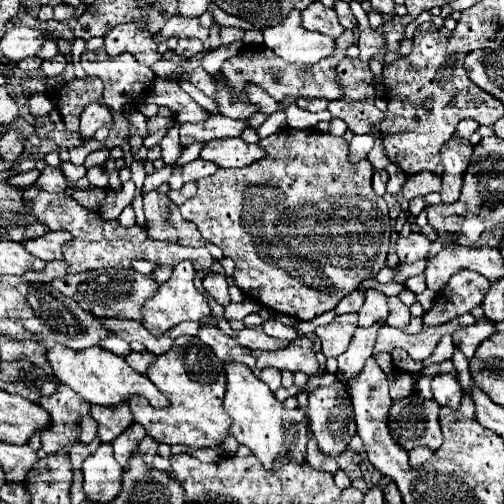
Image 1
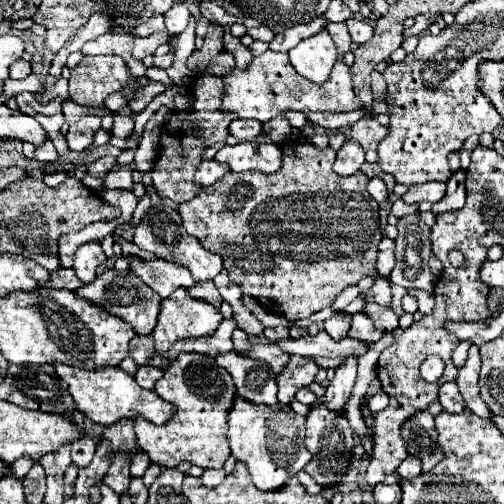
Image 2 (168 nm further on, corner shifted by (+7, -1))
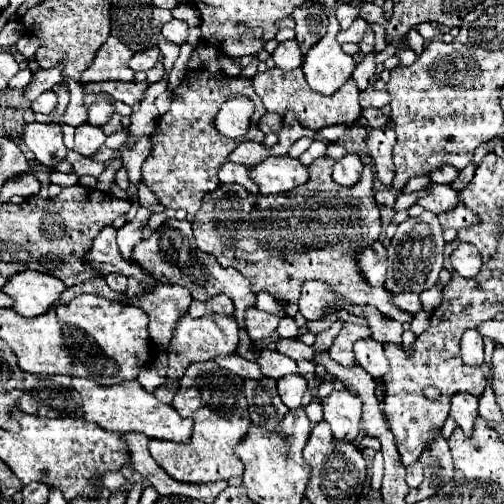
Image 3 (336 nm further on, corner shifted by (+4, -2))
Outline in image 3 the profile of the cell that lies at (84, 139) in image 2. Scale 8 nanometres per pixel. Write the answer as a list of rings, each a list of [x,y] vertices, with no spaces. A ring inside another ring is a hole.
[[[90,123],[78,125],[76,127],[76,141],[74,141],[74,151],[84,155],[84,157],[92,157],[98,147],[104,143],[106,135],[102,133],[100,127],[94,127]]]

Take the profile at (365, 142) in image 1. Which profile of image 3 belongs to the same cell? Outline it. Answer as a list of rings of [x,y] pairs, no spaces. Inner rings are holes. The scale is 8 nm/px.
[[[348,153],[344,155],[340,161],[336,161],[334,165],[334,173],[332,173],[332,179],[344,187],[350,187],[354,185],[358,179],[360,179],[360,173],[362,173],[364,165],[360,161],[360,155],[356,153]]]

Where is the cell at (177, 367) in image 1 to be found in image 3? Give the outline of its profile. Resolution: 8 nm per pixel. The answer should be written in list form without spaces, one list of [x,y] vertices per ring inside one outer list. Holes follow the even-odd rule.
[[[214,361],[192,363],[180,387],[172,399],[172,405],[180,409],[182,417],[194,419],[194,433],[188,443],[172,443],[162,439],[150,439],[148,449],[154,461],[176,481],[186,483],[210,483],[242,475],[244,465],[234,455],[234,445],[242,441],[250,427],[248,403],[244,399],[242,379],[218,367]]]

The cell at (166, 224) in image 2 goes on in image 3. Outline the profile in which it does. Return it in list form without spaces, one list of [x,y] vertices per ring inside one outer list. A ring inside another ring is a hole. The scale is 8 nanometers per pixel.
[[[160,225],[158,229],[154,229],[150,239],[142,239],[134,247],[134,261],[140,263],[142,267],[146,267],[148,271],[152,271],[154,275],[162,277],[164,283],[176,283],[176,285],[188,287],[190,295],[194,299],[208,301],[210,297],[214,297],[218,293],[228,295],[234,301],[234,307],[236,307],[234,319],[238,321],[238,327],[245,328],[244,311],[254,305],[254,293],[250,291],[248,279],[244,279],[232,267],[224,269],[212,255],[200,251],[194,243],[194,235],[188,227],[186,227],[186,231],[182,231],[182,229],[174,229],[174,227],[168,227],[168,225]]]

